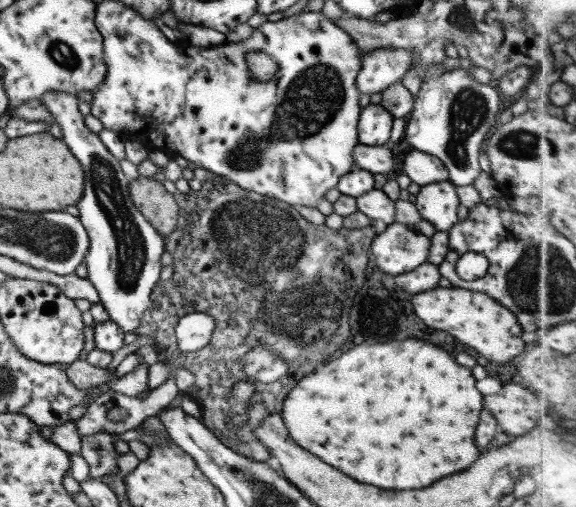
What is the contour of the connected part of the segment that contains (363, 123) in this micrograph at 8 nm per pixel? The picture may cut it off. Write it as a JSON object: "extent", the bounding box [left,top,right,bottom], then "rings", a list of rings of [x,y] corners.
{"extent":[357,104,392,146],"rings":[[[380,104],[362,107],[357,122],[358,142],[366,146],[382,146],[390,136],[392,120],[392,115]]]}

